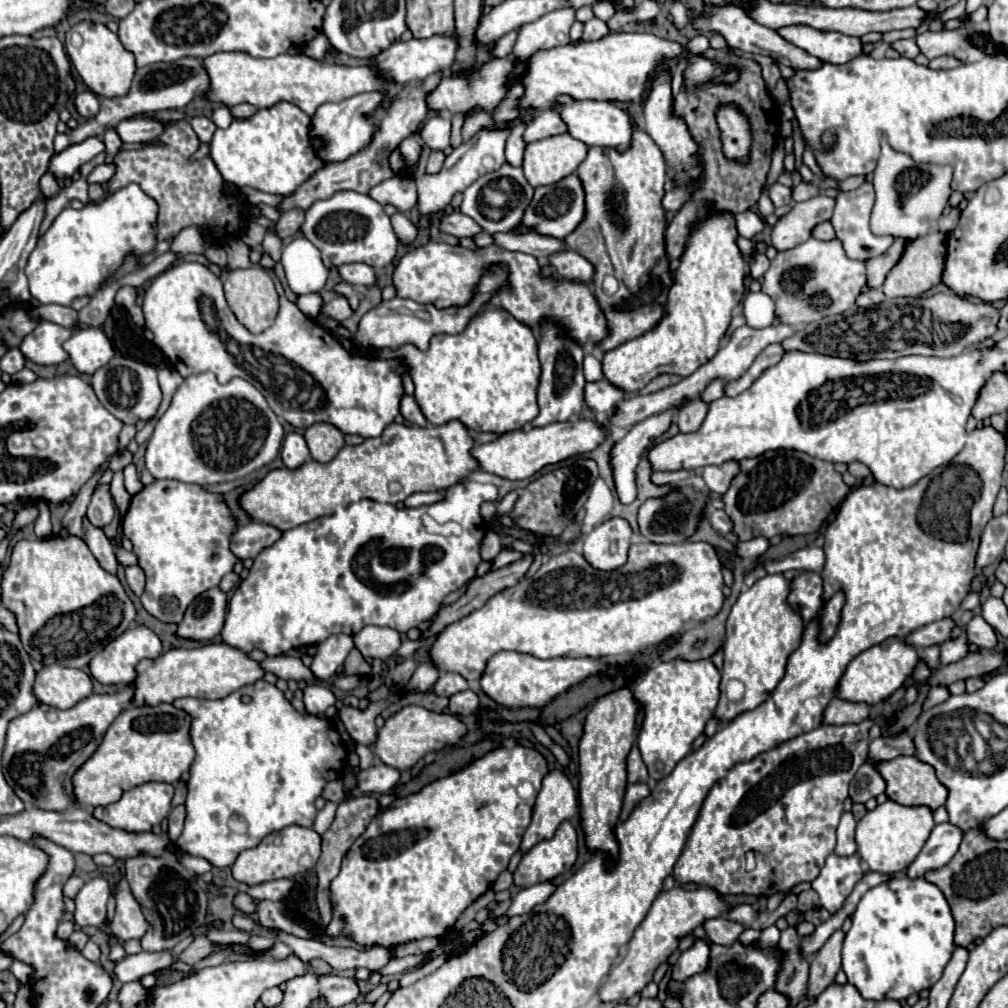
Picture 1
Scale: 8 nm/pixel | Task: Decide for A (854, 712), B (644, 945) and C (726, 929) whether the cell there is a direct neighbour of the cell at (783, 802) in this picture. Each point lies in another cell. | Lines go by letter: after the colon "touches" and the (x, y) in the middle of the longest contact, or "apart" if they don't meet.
A: touches (845, 723)
B: touches (709, 887)
C: apart

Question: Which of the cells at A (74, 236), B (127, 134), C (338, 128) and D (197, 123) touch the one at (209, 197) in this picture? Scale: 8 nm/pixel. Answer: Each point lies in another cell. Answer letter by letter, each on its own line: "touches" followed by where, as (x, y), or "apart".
A: touches (149, 197)
B: touches (157, 134)
C: apart
D: touches (193, 130)

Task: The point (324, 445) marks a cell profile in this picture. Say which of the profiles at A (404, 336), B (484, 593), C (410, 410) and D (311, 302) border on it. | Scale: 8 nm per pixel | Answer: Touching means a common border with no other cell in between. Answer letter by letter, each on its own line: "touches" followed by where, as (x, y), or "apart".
A: apart
B: apart
C: apart
D: apart

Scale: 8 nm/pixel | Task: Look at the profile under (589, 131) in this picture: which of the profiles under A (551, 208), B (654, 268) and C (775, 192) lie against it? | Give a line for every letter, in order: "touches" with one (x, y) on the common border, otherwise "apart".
A: apart
B: touches (615, 149)
C: apart

